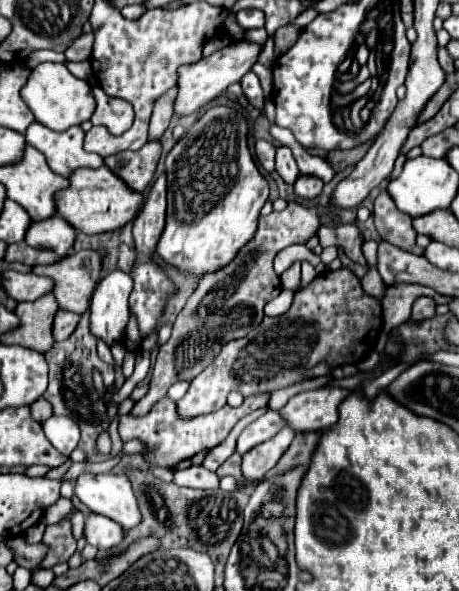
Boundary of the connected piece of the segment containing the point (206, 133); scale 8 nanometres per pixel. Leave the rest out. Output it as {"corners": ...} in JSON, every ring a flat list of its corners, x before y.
{"corners":[[212,106,206,114,184,134,184,138,166,156,166,176,168,176,168,210,166,226,156,244,156,254,164,264,174,266,182,274,204,276,218,272,234,260,236,252,252,240,260,216,260,208,268,200,268,182,260,174,248,144,246,144,248,124,238,108,232,106]]}

